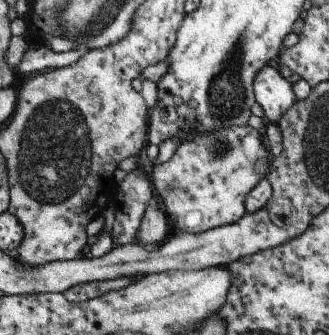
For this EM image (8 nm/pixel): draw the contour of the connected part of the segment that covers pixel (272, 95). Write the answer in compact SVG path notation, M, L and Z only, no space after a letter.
M268 64L254 74L251 88L255 102L262 107L264 119L270 124L276 124L283 113L297 101L292 93L290 80L284 79L279 71L270 68Z

